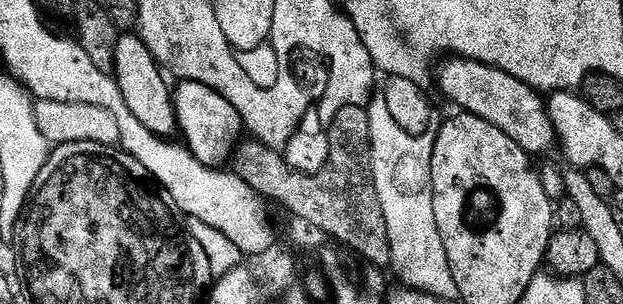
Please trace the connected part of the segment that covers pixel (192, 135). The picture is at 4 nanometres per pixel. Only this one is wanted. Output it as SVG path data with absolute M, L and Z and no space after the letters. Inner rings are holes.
M183 79L178 83L180 85L174 86L173 89L175 118L178 130L181 133L183 131L185 139L183 141L187 149L196 160L210 169L218 170L226 166L245 133L245 126L239 112L216 89L210 89L200 81Z

